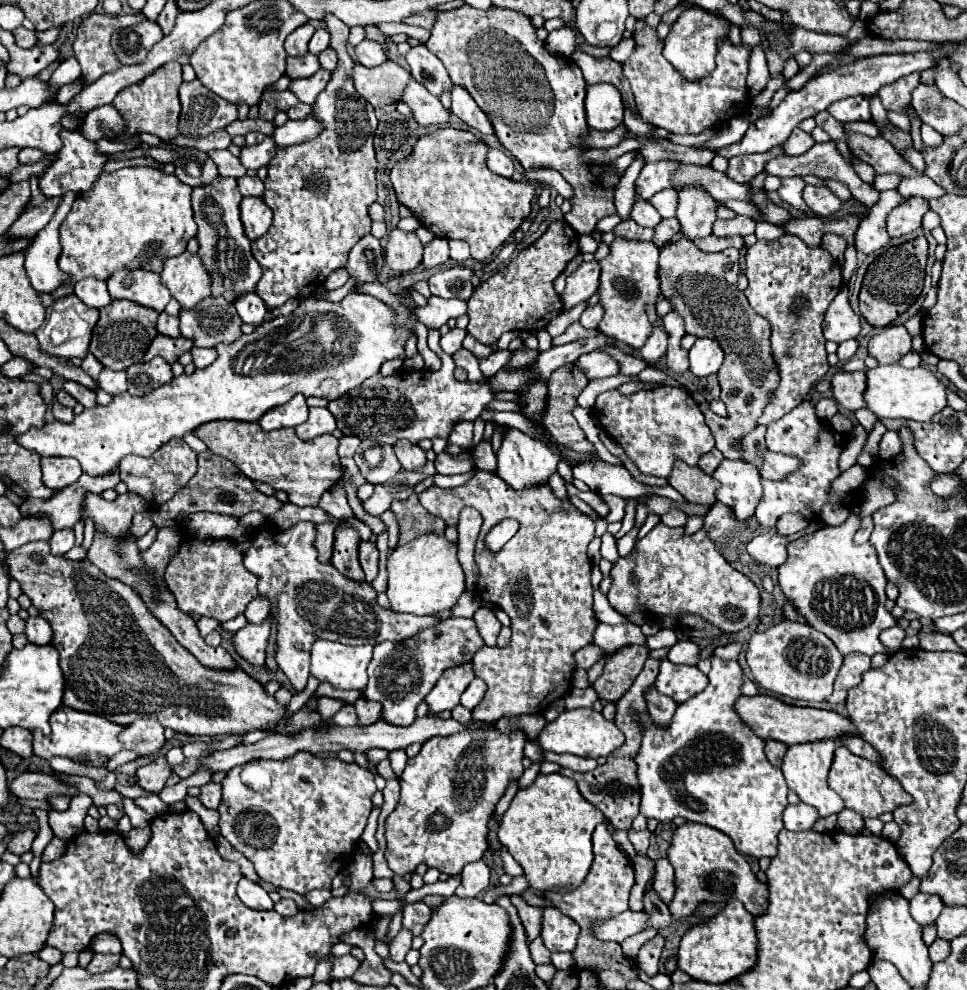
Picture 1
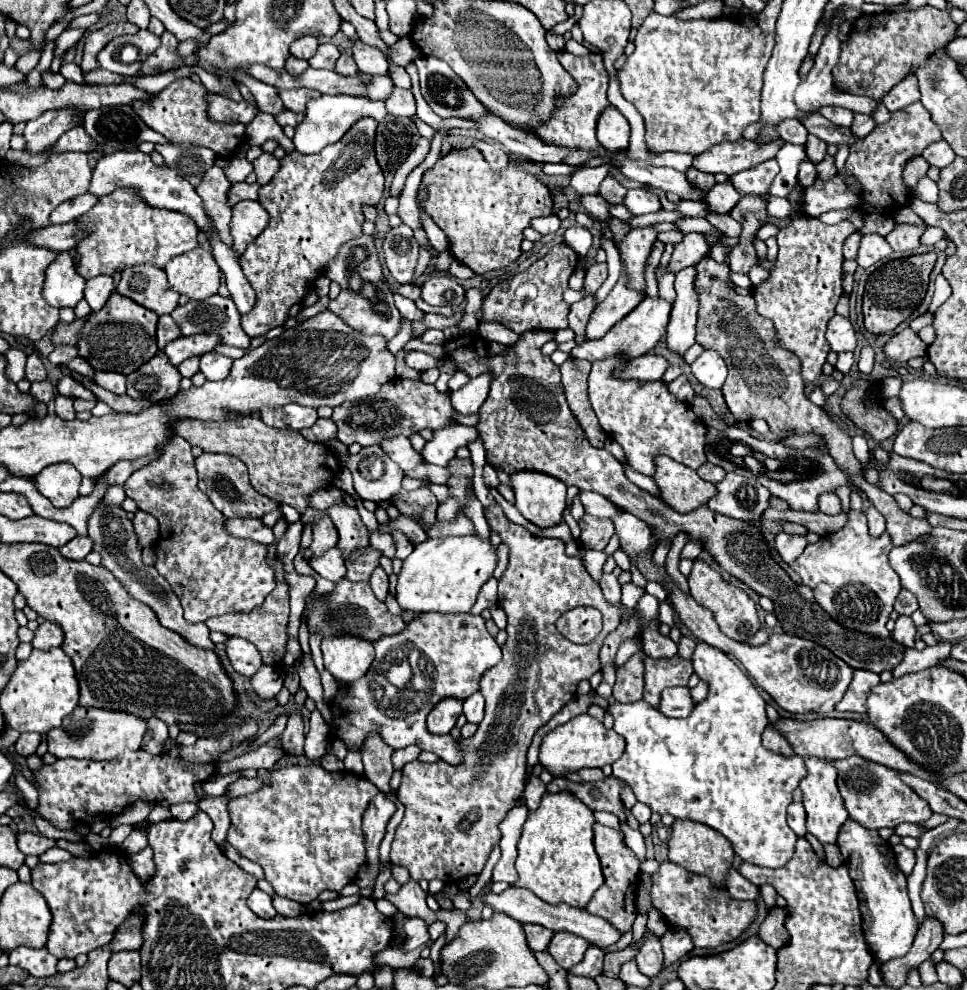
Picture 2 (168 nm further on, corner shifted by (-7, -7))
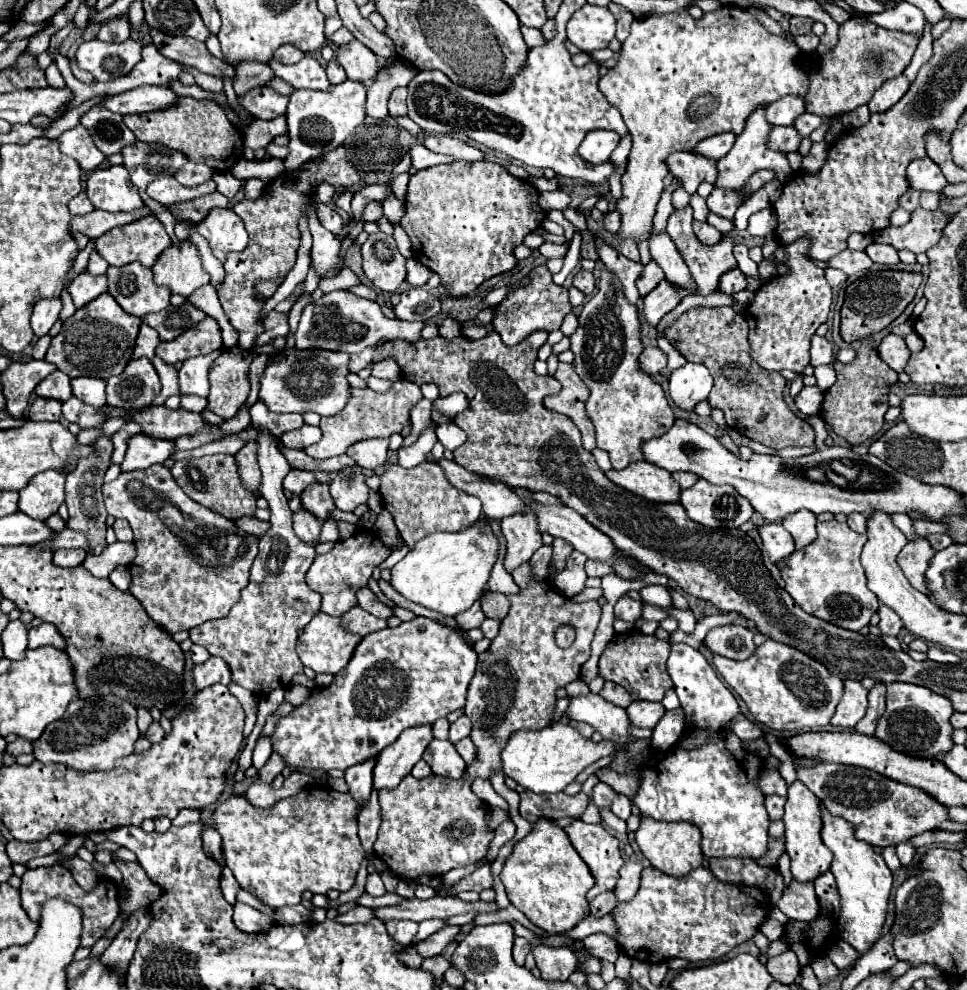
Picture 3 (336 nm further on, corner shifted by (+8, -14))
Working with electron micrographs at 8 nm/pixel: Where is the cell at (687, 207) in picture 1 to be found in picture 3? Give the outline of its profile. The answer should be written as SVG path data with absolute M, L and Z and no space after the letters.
M650 261L650 263L644 267L640 279L636 281L636 287L638 287L640 295L644 297L644 295L648 295L648 293L650 293L662 279L664 279L664 271L662 271L662 267L660 267L656 261Z

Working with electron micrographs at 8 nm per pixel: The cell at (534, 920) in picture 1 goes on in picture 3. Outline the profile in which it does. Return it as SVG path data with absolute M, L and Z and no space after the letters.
M516 937L514 939L514 961L518 965L524 965L524 959L526 959L526 955L530 951L532 951L532 945L526 939L522 939L522 937Z

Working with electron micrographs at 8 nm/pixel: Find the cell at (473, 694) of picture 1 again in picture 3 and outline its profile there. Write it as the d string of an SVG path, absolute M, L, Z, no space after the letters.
M460 715L460 717L450 725L450 735L448 735L448 739L450 739L452 743L456 743L456 741L460 741L462 737L470 735L470 729L472 729L470 719L468 719L466 715Z

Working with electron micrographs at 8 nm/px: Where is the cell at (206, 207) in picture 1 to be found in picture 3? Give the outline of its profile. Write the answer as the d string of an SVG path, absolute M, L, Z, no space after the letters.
M186 163L178 173L176 173L176 179L184 185L184 187L198 187L202 185L204 181L208 181L212 177L212 167L206 167L206 165L198 165L198 163Z

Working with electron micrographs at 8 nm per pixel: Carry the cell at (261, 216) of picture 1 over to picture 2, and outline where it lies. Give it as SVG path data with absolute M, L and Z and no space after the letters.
M239 202L233 206L231 238L233 248L241 254L249 242L253 242L269 224L267 210L259 202Z

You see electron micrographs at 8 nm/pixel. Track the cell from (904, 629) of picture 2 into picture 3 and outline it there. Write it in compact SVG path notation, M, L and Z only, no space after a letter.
M880 605L878 613L880 613L880 623L878 623L878 627L880 627L882 635L892 635L892 637L896 637L896 635L900 633L900 629L902 629L902 619L900 619L890 607L884 607L884 605Z

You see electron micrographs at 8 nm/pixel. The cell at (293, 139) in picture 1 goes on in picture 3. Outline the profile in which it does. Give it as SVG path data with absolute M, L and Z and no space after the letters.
M346 79L340 85L332 85L328 91L308 91L300 89L294 91L286 109L286 119L288 119L288 157L286 157L286 167L298 167L300 163L308 159L316 159L322 153L328 153L336 149L340 143L350 137L356 127L360 127L366 119L366 89L358 81Z

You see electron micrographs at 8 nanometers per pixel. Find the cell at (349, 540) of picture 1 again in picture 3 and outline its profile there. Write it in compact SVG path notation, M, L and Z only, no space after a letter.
M328 483L312 485L300 495L300 501L302 501L302 507L318 519L330 519L330 513L336 509L328 491Z

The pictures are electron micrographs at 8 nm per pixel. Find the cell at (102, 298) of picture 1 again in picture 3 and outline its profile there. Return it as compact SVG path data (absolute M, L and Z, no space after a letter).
M80 273L72 285L68 287L68 293L76 305L76 309L82 309L84 305L88 305L90 301L94 301L98 295L106 293L106 275L94 277L90 273Z

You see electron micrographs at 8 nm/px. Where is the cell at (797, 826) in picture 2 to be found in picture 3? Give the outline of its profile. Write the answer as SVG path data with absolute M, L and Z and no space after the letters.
M768 795L766 799L766 809L772 821L780 821L784 817L784 803L786 797L778 797L778 795Z

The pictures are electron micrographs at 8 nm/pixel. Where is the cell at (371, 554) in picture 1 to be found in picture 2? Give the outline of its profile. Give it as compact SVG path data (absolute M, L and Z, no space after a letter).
M381 566L375 568L375 572L371 574L369 584L371 584L373 594L375 594L381 602L385 602L385 598L387 598L387 594L389 594L389 582L387 582L387 574L385 574L385 570L383 570Z

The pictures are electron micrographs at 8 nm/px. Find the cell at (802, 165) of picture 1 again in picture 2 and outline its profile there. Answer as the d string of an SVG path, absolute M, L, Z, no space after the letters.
M765 160L759 166L737 172L735 176L729 178L729 182L733 184L733 188L741 196L747 196L747 194L763 196L769 190L769 186L771 186L773 178L777 176L777 172L779 172L779 164L775 160Z

